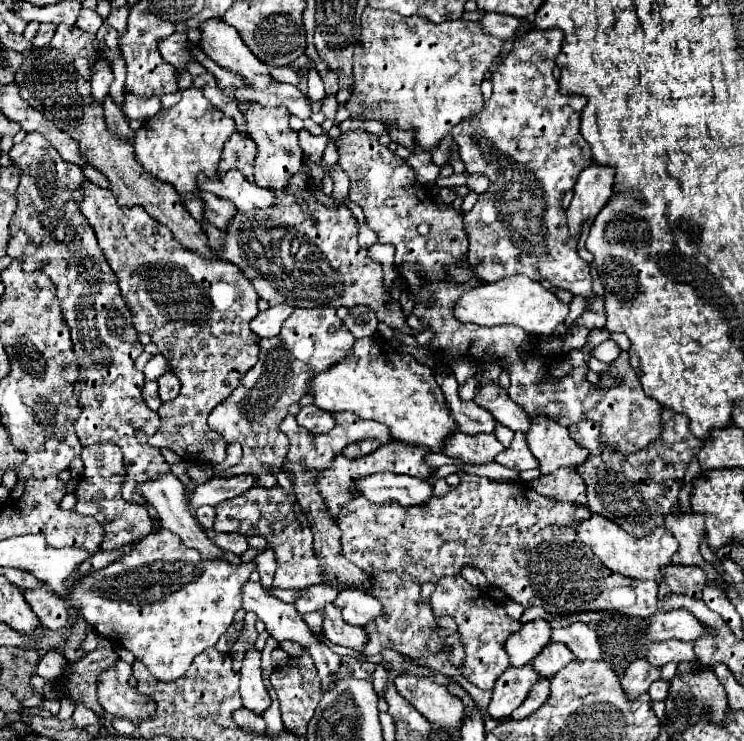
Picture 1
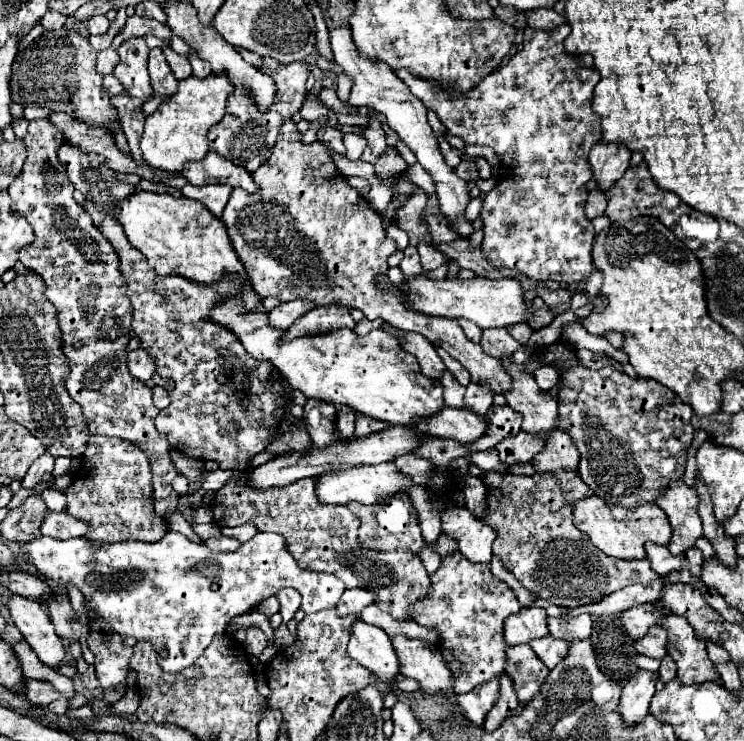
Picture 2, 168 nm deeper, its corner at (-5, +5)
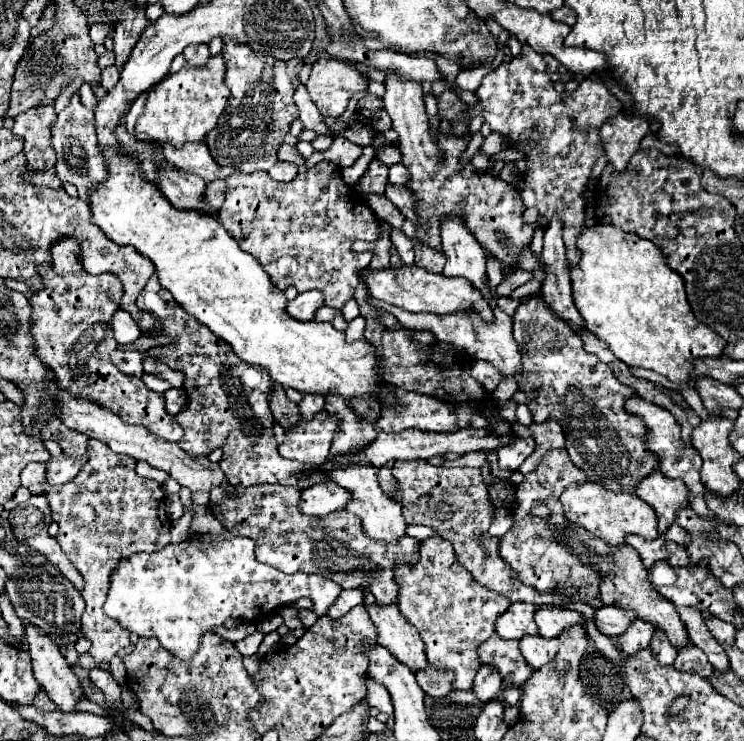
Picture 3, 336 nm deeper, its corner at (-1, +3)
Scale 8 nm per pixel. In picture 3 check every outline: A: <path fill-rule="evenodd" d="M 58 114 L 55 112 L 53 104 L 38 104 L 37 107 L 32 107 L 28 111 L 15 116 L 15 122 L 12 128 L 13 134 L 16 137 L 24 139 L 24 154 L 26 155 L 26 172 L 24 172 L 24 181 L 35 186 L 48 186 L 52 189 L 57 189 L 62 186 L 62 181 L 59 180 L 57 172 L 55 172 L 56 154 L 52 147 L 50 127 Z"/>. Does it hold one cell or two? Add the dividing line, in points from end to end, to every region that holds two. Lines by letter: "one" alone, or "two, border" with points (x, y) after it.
A: one

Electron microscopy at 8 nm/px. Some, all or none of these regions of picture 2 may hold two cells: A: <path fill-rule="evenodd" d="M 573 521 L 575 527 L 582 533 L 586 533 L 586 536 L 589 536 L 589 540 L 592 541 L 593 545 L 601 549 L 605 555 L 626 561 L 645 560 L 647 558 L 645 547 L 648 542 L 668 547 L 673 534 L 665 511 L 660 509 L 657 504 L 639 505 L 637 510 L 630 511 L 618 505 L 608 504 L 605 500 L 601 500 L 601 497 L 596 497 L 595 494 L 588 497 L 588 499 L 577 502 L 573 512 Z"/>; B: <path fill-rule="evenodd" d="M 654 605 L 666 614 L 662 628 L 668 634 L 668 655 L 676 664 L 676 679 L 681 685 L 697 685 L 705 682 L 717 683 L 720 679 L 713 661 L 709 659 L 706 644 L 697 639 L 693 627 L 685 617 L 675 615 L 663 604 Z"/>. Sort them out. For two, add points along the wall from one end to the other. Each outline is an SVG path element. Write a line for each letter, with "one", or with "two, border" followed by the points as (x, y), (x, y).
A: one
B: one

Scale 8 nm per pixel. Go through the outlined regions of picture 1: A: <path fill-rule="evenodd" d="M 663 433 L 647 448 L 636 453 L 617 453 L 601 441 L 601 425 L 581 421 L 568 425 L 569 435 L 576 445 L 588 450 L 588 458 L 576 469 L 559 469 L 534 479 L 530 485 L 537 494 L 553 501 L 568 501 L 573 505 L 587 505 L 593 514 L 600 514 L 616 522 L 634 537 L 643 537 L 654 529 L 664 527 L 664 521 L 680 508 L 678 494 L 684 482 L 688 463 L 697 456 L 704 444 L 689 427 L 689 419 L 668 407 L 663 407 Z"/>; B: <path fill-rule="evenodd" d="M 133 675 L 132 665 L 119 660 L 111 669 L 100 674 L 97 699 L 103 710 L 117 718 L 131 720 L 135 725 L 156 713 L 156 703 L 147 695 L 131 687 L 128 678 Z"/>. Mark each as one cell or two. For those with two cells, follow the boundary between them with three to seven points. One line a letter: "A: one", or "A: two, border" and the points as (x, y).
A: two, border (575, 469), (584, 482), (587, 504)
B: one

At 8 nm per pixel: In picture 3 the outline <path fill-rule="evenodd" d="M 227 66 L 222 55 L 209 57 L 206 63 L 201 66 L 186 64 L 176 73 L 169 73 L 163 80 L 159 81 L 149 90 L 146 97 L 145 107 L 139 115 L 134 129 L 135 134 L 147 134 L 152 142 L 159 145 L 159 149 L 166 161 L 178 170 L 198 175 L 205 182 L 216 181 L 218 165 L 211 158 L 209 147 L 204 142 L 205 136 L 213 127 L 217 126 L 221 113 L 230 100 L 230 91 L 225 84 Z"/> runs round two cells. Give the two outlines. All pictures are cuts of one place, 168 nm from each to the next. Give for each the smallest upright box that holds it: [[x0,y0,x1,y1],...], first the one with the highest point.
[[134,54,230,147],[159,142,219,184]]

